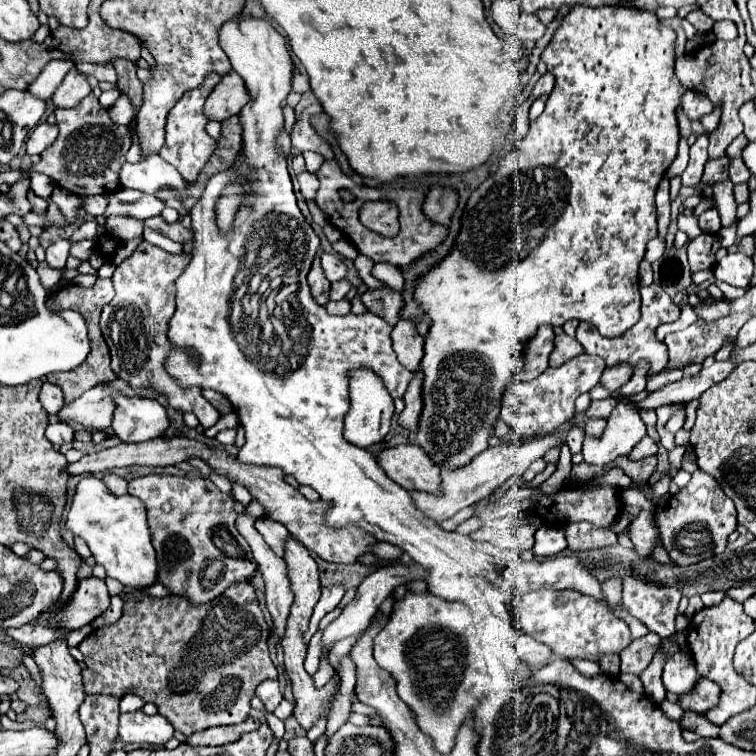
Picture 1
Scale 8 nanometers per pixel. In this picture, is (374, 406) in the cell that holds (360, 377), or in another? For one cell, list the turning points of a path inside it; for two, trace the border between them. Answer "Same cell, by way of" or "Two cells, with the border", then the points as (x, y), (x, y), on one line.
Same cell, by way of (366, 392)

